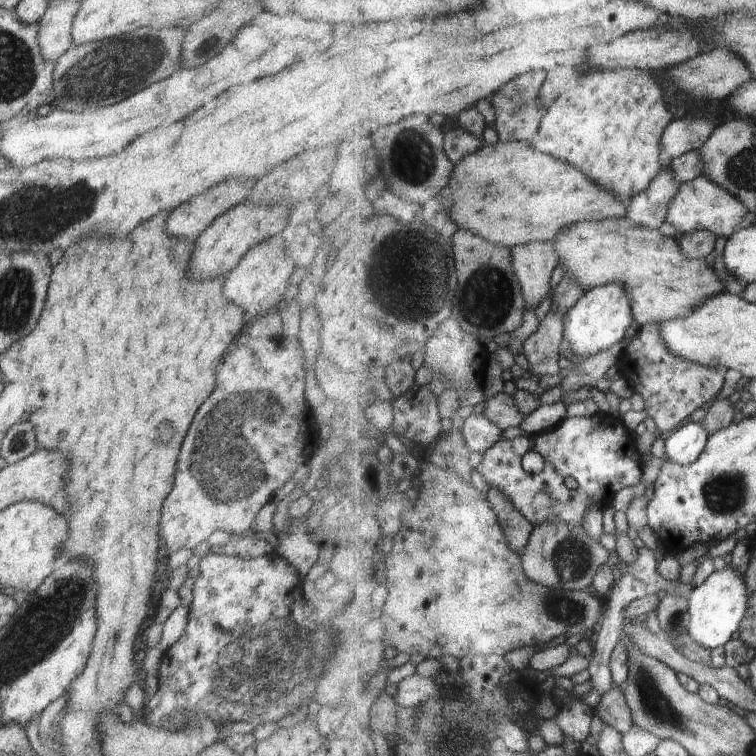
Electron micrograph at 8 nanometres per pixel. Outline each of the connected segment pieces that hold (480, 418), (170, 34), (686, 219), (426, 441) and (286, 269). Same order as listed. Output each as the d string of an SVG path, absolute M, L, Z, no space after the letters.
M472 414L463 424L468 446L474 452L485 453L494 448L502 440L504 430L496 422L492 422L486 414Z
M142 27L128 35L86 44L72 42L55 62L54 98L60 111L70 110L70 102L94 109L119 103L155 82L167 79L182 69L182 46L186 32L178 27Z
M704 174L700 178L682 183L680 196L676 196L676 200L672 202L667 222L674 224L681 236L696 230L710 230L718 236L732 237L750 222L750 214L749 207L736 194L716 184L708 174Z
M426 386L413 387L392 403L395 408L395 434L424 446L430 446L444 437L439 397L434 396Z
M274 236L256 248L252 248L244 258L234 266L226 276L224 276L224 298L228 302L234 302L236 306L242 308L249 321L256 319L270 310L279 309L284 303L284 294L288 289L290 274L294 266L290 258L286 256L286 244L280 236Z

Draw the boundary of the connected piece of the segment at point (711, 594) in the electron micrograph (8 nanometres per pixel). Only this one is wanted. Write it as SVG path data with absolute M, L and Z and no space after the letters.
M732 564L724 570L716 570L702 586L691 592L689 600L692 612L689 635L710 650L724 646L741 629L750 610L750 586L746 582L746 573L741 574Z

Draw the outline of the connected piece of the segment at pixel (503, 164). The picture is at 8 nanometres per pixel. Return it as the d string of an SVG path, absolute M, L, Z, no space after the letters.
M499 142L497 145L486 144L478 152L466 156L457 164L457 172L448 191L444 191L454 202L452 216L462 226L476 234L484 236L490 242L513 249L516 246L535 242L558 240L560 234L566 234L570 226L582 221L605 221L621 219L628 216L629 205L618 198L618 194L610 192L606 186L598 184L590 174L576 170L560 162L558 158L538 152L527 142Z

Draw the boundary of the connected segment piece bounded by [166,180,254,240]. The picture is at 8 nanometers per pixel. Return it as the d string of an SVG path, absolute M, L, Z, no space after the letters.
M250 180L224 182L222 186L194 196L190 202L180 204L166 220L166 232L172 238L198 238L218 216L240 204L254 184Z

